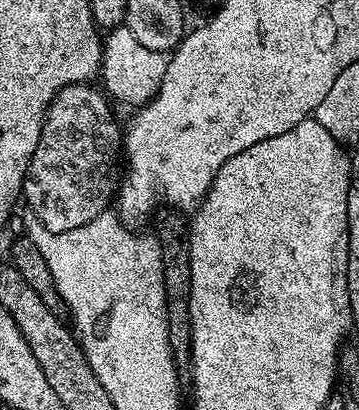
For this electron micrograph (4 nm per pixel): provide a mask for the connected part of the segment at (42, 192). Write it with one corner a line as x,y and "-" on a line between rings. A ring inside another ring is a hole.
75,83
69,87
64,87
52,98
52,103
48,106
48,112
44,118
42,125
42,133
38,137
38,147
34,149
34,157
28,166
28,172
24,178
22,188
22,199
26,204
27,210
33,211
36,214
36,219
47,231
54,233
66,233
66,229
78,229
78,225
86,225
86,221
94,221
94,217
98,217
104,211
109,210
110,204
113,202
114,196
118,191
118,175
116,179
116,166
121,166
122,163
122,127
116,124
116,119
112,116
112,111
108,108
109,100
106,98
103,90
95,91
92,85
88,83

